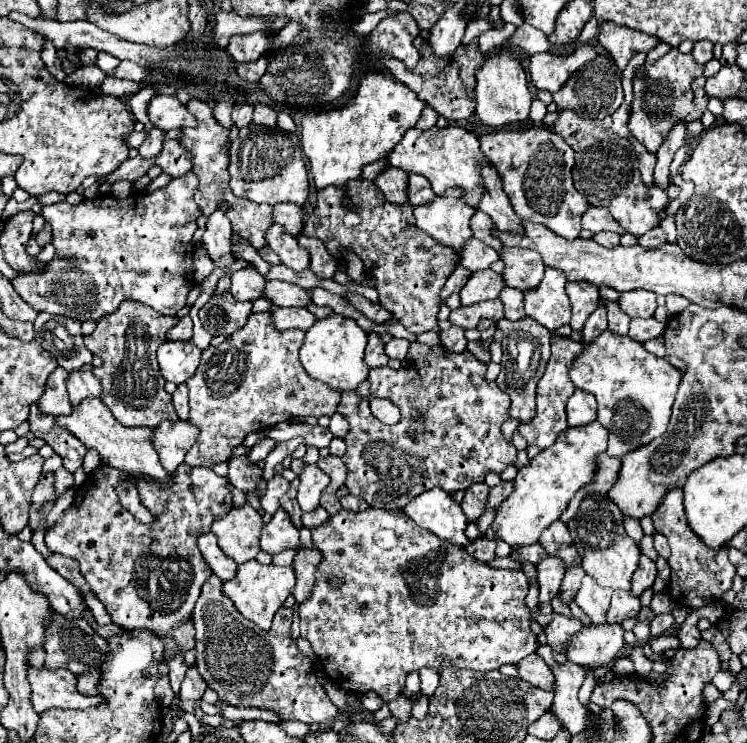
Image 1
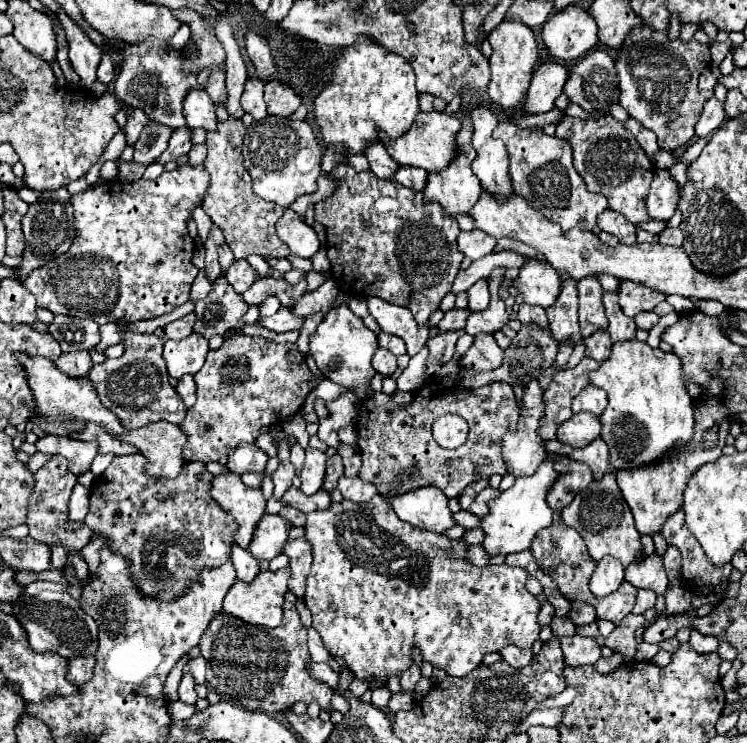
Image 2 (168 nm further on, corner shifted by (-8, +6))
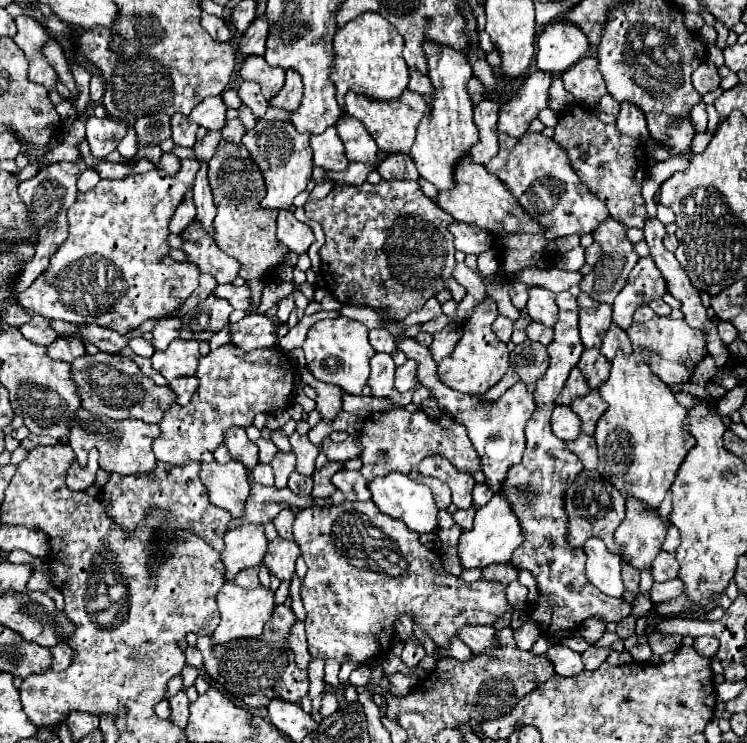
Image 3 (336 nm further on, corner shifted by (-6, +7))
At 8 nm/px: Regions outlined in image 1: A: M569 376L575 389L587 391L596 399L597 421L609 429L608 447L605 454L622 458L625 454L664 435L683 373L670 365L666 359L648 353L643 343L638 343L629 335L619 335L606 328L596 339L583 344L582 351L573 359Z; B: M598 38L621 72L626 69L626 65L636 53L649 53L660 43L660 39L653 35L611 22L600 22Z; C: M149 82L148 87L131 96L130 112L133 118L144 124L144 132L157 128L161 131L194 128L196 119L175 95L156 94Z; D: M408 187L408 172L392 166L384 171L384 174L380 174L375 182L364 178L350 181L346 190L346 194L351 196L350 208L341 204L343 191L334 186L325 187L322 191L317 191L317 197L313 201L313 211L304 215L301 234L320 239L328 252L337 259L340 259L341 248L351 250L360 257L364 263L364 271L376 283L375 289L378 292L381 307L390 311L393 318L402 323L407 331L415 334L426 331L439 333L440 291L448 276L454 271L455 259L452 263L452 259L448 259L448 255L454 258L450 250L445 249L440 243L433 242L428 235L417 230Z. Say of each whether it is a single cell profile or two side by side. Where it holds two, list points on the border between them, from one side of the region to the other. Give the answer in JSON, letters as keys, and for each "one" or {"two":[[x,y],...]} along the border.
{"A":"one","B":"one","C":{"two":[[156,94],[146,104],[149,122],[154,127]]},"D":{"two":[[375,182],[376,188],[387,202],[395,205],[410,206]]}}

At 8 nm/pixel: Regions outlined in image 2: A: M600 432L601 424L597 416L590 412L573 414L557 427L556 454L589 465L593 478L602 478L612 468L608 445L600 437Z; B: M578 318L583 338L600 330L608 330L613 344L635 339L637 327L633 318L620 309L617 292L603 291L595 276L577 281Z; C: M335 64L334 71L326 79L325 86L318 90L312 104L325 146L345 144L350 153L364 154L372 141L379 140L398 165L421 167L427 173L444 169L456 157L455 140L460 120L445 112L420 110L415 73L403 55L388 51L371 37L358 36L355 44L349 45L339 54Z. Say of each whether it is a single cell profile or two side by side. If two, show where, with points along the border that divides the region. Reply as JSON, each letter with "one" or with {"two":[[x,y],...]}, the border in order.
{"A":{"two":[[599,437],[597,436],[581,447],[575,447],[557,440]]},"B":{"two":[[604,291],[602,294],[602,304],[608,322],[607,329]]},"C":{"two":[[420,110],[413,118],[407,130],[394,137],[382,132],[378,136],[379,139]]}}

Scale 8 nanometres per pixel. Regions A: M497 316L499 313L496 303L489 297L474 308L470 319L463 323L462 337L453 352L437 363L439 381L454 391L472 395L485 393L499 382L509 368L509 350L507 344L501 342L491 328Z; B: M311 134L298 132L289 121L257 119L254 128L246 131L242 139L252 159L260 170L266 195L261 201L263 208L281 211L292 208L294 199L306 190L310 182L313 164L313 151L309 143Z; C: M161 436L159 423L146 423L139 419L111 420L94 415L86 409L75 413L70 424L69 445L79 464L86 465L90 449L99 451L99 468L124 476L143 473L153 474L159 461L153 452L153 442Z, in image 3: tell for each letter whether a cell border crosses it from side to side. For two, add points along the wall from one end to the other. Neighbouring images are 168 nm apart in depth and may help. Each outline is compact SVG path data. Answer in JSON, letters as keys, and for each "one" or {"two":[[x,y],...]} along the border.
{"A":"one","B":"one","C":"one"}

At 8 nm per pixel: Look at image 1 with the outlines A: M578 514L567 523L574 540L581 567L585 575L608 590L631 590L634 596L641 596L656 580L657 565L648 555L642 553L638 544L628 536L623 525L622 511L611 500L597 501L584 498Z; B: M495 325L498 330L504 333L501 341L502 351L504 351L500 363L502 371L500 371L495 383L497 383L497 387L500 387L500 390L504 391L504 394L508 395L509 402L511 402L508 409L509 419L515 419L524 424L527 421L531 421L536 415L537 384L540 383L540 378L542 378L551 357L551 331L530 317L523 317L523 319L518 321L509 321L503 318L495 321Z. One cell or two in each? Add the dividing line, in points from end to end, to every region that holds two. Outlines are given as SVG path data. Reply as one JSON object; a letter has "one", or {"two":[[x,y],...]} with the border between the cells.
{"A":{"two":[[641,552],[631,579],[631,589]]},"B":"one"}

